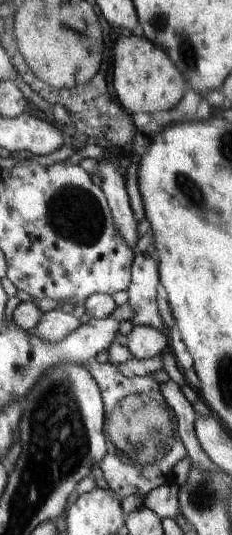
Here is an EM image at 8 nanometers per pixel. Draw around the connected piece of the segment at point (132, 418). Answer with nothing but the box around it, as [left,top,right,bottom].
[87,360,188,500]

